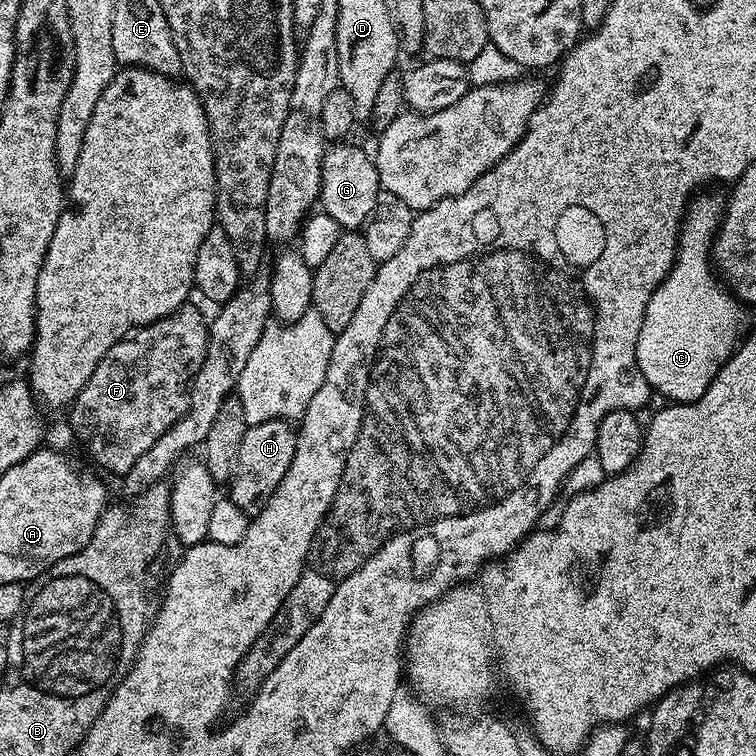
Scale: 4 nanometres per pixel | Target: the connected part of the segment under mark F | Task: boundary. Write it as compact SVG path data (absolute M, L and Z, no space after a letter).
M186 302L177 308L171 316L155 320L146 328L138 328L135 332L124 337L94 366L94 374L90 374L90 382L82 386L75 400L70 405L72 412L72 432L84 443L86 451L92 455L96 464L109 468L112 472L123 474L174 426L182 414L188 412L188 389L192 380L202 366L202 358L206 358L208 349L209 321L192 305Z

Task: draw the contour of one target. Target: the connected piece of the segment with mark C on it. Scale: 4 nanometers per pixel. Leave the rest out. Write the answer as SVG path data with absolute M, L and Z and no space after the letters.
M696 194L689 199L684 218L680 221L680 239L676 245L676 260L672 264L671 270L668 271L668 277L666 277L666 279L658 286L658 290L654 290L654 294L646 306L644 317L642 318L642 330L638 330L638 346L636 347L636 365L642 370L642 374L646 378L649 389L651 389L653 393L661 392L661 394L666 398L665 401L678 404L693 404L693 402L698 398L702 398L702 394L706 394L710 382L714 382L718 370L722 370L724 363L731 358L732 353L736 351L746 332L746 327L744 328L745 305L737 300L736 297L728 291L727 287L725 287L725 285L718 279L717 273L714 271L714 260L710 255L716 238L716 233L720 230L720 222L724 219L725 201L721 199L721 197L719 200L716 196L700 195L704 194Z

